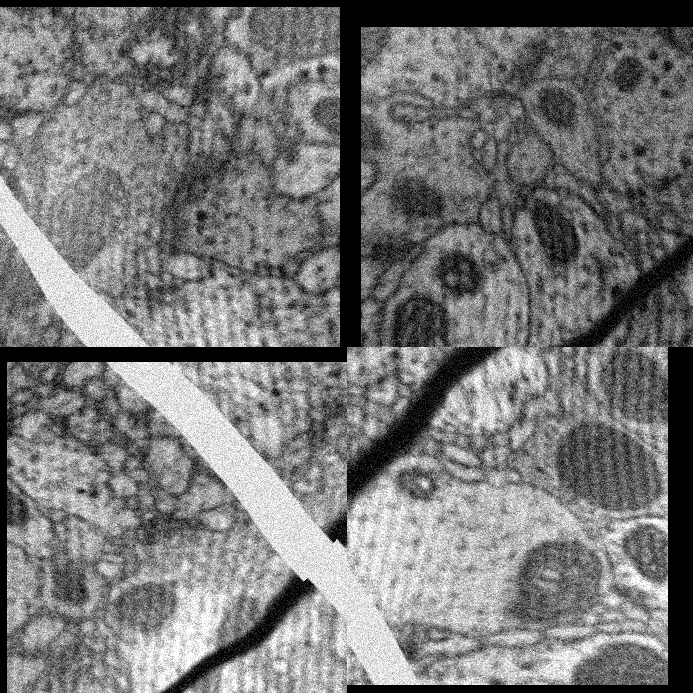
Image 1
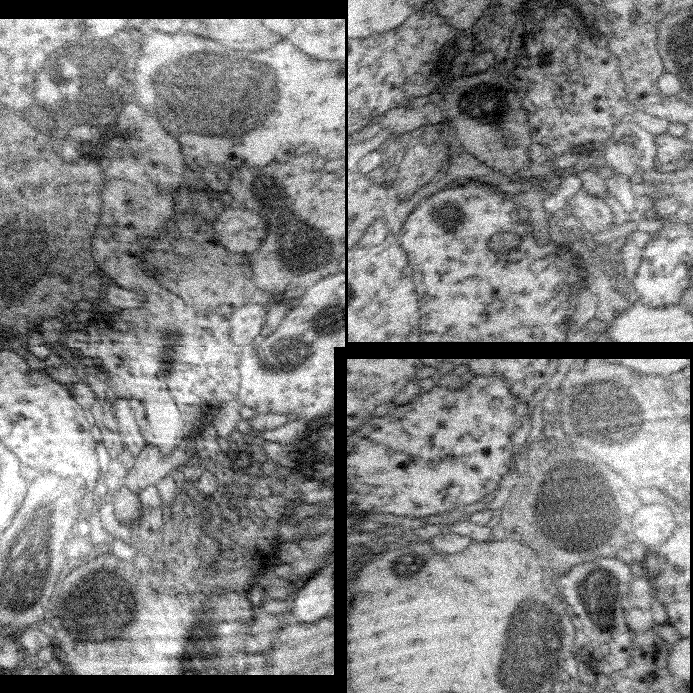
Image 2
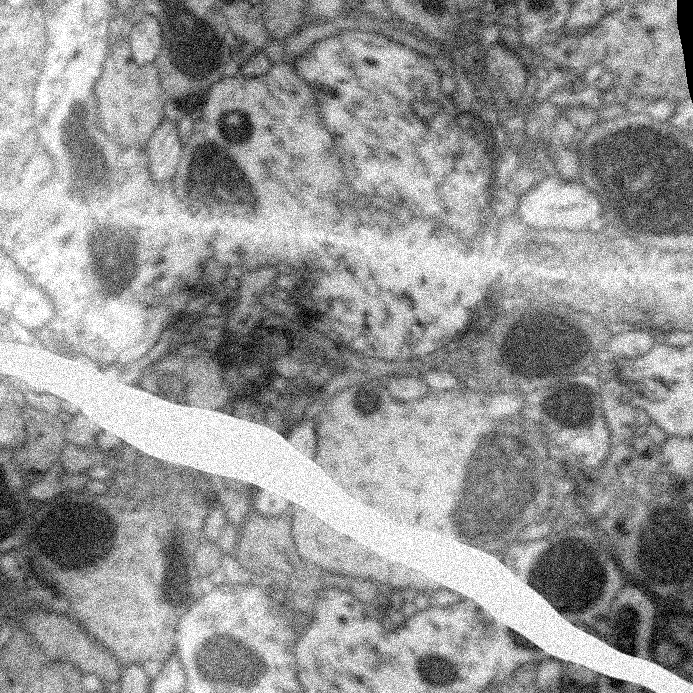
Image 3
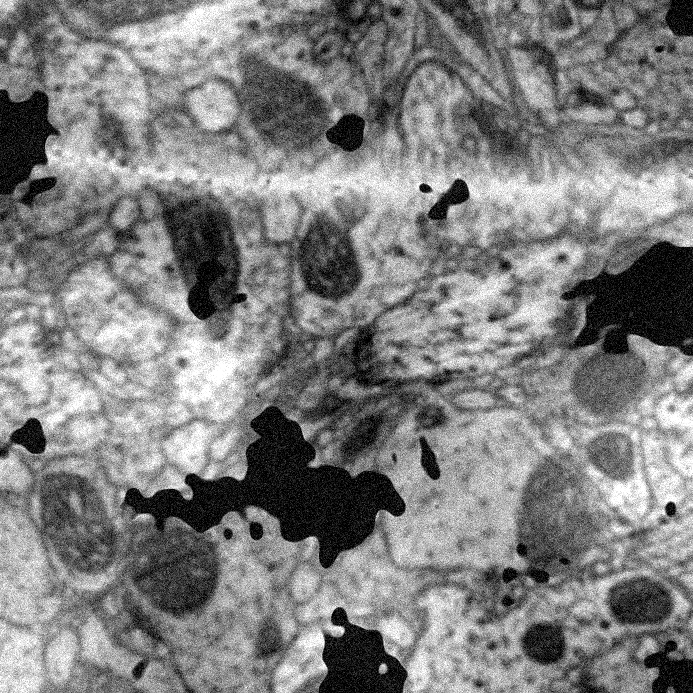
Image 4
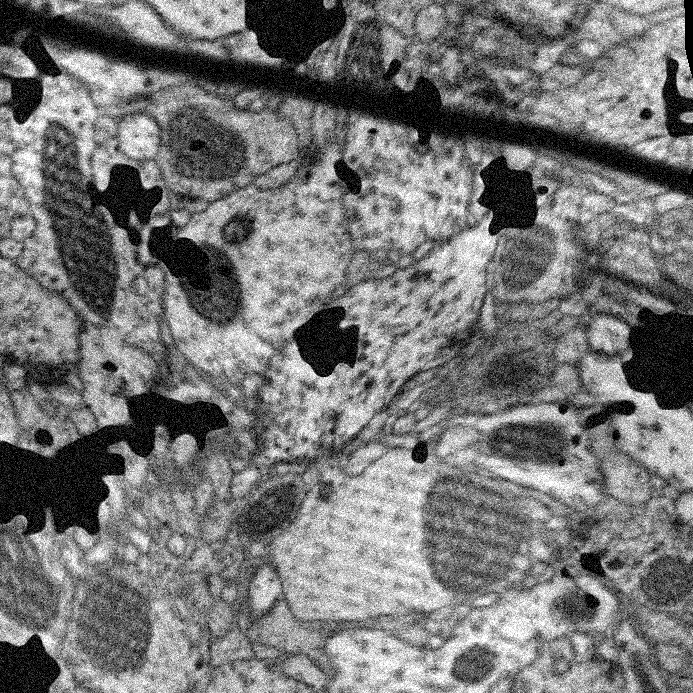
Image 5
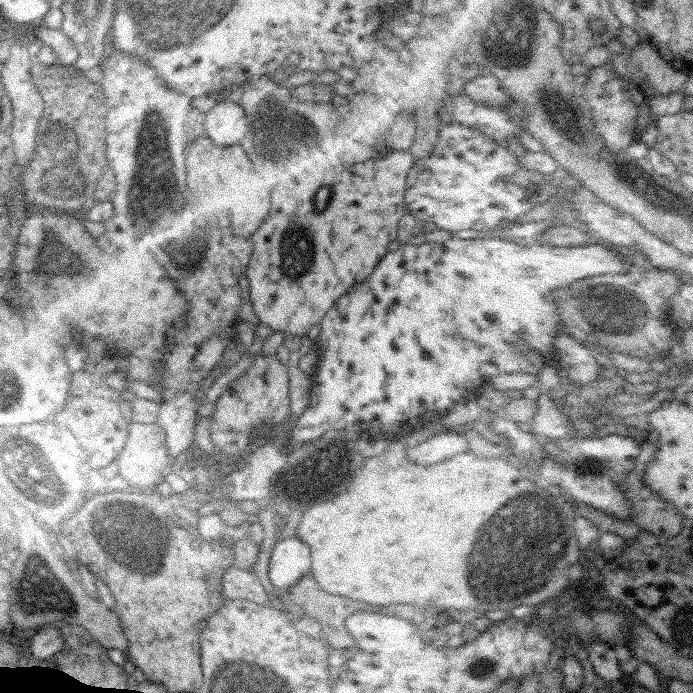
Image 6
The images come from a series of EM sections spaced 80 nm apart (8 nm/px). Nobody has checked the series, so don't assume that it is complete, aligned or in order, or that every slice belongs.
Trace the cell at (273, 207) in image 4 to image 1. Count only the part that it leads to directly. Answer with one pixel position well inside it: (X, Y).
(319, 272)

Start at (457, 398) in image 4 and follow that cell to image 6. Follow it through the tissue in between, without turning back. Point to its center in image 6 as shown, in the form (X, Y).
(435, 448)

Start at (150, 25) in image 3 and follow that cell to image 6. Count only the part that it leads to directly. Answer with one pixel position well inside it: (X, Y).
(226, 123)

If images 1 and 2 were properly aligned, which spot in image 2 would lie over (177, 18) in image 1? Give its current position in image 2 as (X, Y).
(84, 58)

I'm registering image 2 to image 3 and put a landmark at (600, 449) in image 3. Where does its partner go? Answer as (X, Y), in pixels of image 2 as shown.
(615, 651)

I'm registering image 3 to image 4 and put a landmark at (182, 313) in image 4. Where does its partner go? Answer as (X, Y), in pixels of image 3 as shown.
(80, 281)

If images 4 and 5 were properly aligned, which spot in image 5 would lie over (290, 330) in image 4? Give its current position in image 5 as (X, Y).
(175, 350)

